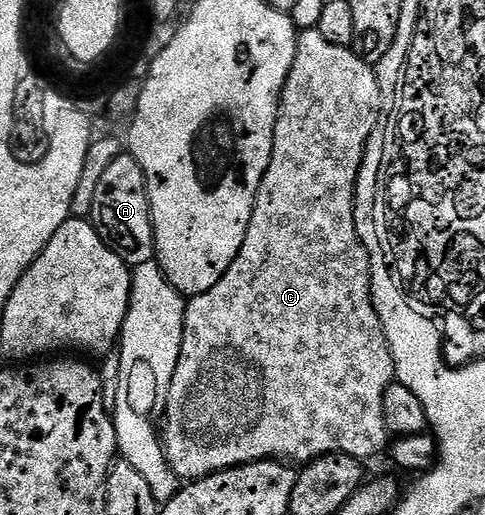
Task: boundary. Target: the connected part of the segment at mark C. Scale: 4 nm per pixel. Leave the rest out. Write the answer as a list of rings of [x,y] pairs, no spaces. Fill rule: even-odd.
[[[304,30],[299,36],[297,53],[293,57],[293,69],[289,69],[289,77],[279,98],[273,153],[269,169],[257,189],[253,217],[249,221],[241,253],[235,258],[233,265],[229,265],[225,277],[221,277],[217,285],[213,285],[213,289],[194,296],[187,304],[181,357],[177,361],[177,373],[173,373],[167,390],[167,412],[163,415],[163,423],[161,419],[163,452],[167,454],[169,465],[180,480],[204,479],[214,471],[224,471],[246,463],[290,461],[295,465],[306,465],[323,455],[348,455],[360,461],[368,461],[367,459],[381,454],[382,451],[384,454],[389,443],[389,432],[385,425],[383,398],[385,389],[389,389],[395,379],[395,362],[383,326],[377,317],[377,309],[373,309],[369,253],[365,245],[361,245],[361,237],[357,237],[357,221],[353,221],[357,177],[367,143],[380,123],[381,113],[382,93],[377,85],[374,66],[355,54],[351,47],[325,41],[319,30]]]

